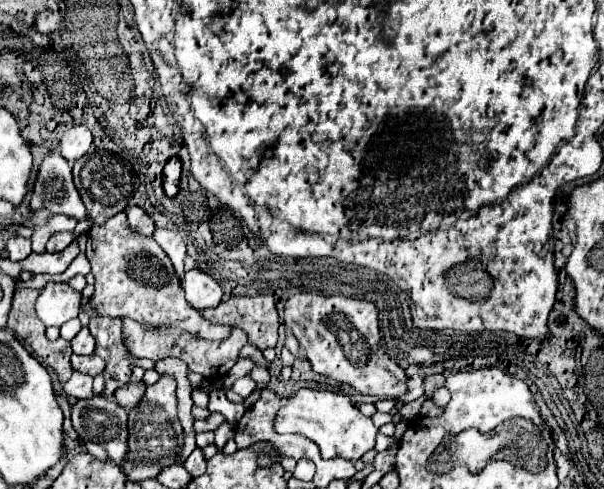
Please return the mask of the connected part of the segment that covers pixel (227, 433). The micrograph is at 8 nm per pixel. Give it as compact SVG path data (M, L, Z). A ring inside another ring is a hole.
M225 421L222 423L218 429L214 431L215 440L214 444L218 447L218 449L222 449L226 442L233 438L235 435L235 426Z

